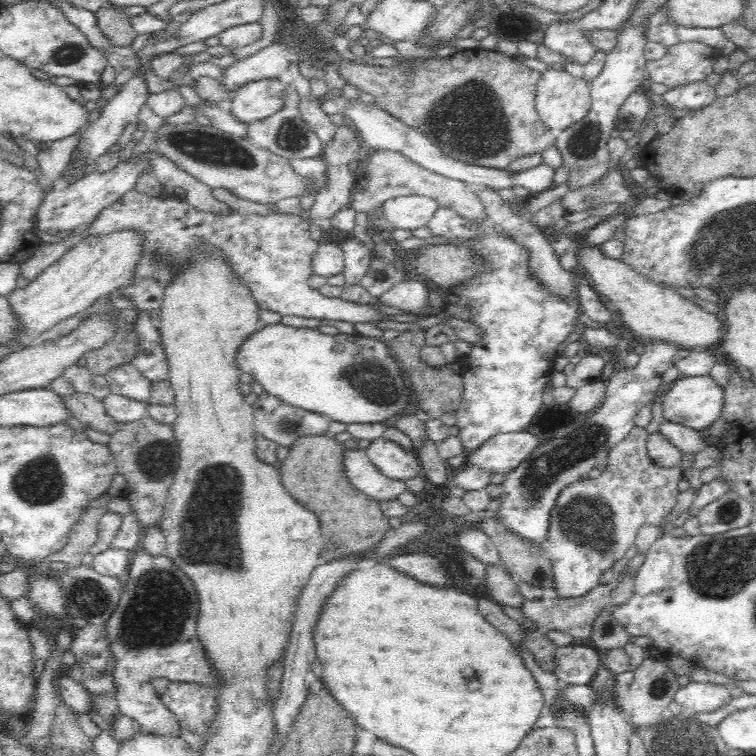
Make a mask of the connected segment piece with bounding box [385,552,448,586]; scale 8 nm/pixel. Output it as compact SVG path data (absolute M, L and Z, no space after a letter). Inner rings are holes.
M402 554L402 556L394 556L390 560L385 560L392 568L396 568L398 572L404 573L420 582L432 584L432 586L444 586L446 584L446 572L440 568L440 564L436 562L436 558L432 558L430 554Z

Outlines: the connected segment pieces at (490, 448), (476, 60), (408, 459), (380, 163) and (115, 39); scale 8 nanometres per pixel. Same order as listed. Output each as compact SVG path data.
M528 430L522 432L502 433L492 436L486 440L474 452L466 454L467 460L465 464L480 467L485 472L492 474L506 475L512 472L532 451L540 444L536 440L536 436L530 434Z
M332 48L329 51L326 51L324 60L328 63L340 60L339 74L341 74L346 82L360 88L362 92L366 92L366 94L373 96L375 98L376 106L385 110L394 118L401 120L406 126L419 130L444 154L447 154L456 160L464 161L466 164L506 169L511 162L518 160L518 158L534 154L535 152L542 152L544 149L556 144L556 138L545 127L545 124L540 120L537 110L535 109L536 85L538 84L538 80L540 80L541 73L522 65L522 63L515 59L515 57L510 57L500 51L482 50L480 48L468 49L466 51L458 51L453 56L447 58L434 57L433 59L414 61L413 63L410 63L410 61L407 63L400 61L393 67L383 67L380 65L374 66L368 61L356 62L350 59L344 59Z
M384 437L373 440L365 453L379 472L392 480L406 482L422 472L415 452Z
M376 149L371 151L363 163L362 171L366 174L367 186L359 192L351 194L349 207L359 212L370 212L373 208L382 207L387 200L398 198L398 195L420 195L433 198L440 207L456 211L464 219L487 222L487 212L476 190L464 181L442 176L416 164L404 155L388 150Z
M108 5L96 10L95 13L98 28L112 44L130 47L132 42L136 40L136 36L139 35L132 28L131 17L126 15L126 13L112 9Z

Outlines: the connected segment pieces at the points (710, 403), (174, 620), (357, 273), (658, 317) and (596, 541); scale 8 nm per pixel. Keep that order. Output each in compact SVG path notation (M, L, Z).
M709 375L680 377L672 384L672 388L664 389L659 400L665 421L681 424L699 432L705 432L714 420L720 418L724 406L723 388Z
M138 547L128 570L120 602L105 624L108 646L116 657L112 677L118 712L135 720L141 732L180 736L178 719L156 696L149 680L158 677L215 689L218 686L216 673L198 639L198 593L190 577L178 569L166 553L154 556Z
M350 236L340 240L339 245L343 250L345 265L341 273L344 275L345 284L359 284L368 272L375 252L358 239Z
M591 244L579 245L577 247L578 266L584 271L587 281L597 294L603 294L612 302L615 308L615 317L620 317L623 324L632 330L634 334L638 334L644 340L664 341L664 343L676 344L683 350L690 351L706 351L714 344L719 344L725 335L723 318L719 315L710 313L695 303L690 301L688 294L682 291L664 288L658 284L654 284L648 280L646 276L640 276L629 264L624 264L620 259L612 259L606 257L600 251L600 245L592 246Z
M635 427L609 452L606 466L598 478L588 478L570 484L560 493L552 509L548 539L542 548L552 563L553 588L558 598L580 598L600 584L600 577L610 568L625 562L624 554L635 544L640 526L658 526L668 518L676 504L678 483L683 480L679 466L662 468L647 453L647 436L644 427Z

